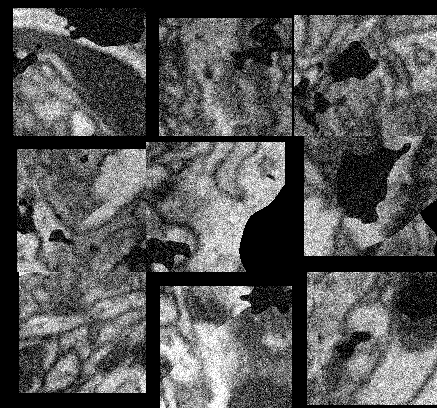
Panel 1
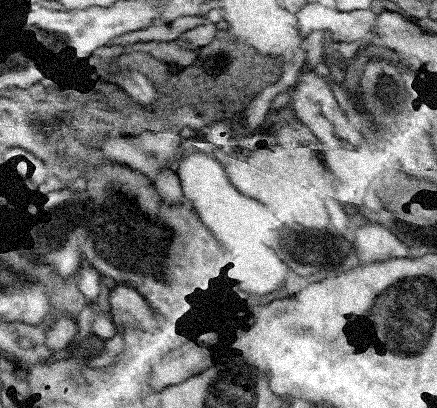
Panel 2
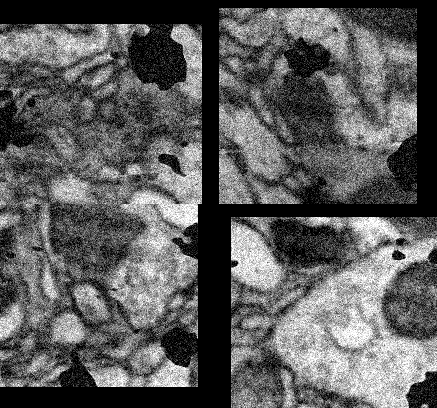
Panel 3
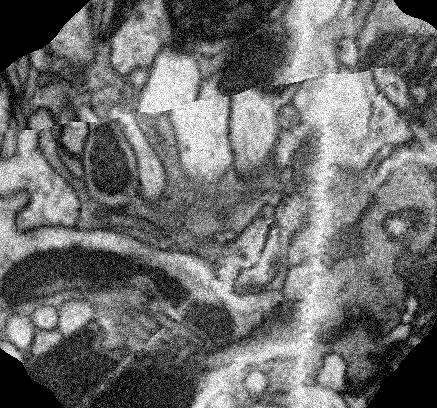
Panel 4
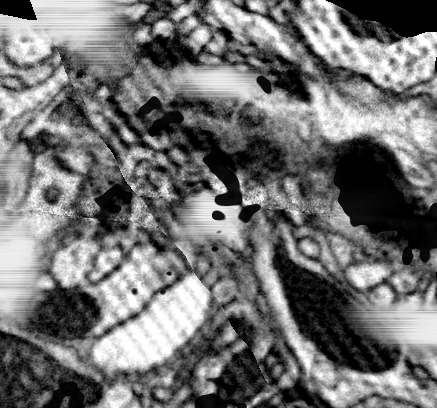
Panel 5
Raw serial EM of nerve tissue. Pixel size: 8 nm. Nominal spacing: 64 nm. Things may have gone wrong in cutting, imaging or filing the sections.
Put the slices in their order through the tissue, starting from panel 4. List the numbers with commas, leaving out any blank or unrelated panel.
4, 1, 5, 2, 3

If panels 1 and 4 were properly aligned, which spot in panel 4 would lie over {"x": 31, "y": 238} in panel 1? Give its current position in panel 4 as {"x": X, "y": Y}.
{"x": 237, "y": 270}

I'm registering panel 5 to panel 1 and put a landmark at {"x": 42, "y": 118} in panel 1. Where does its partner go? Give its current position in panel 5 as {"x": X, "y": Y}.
{"x": 352, "y": 243}

